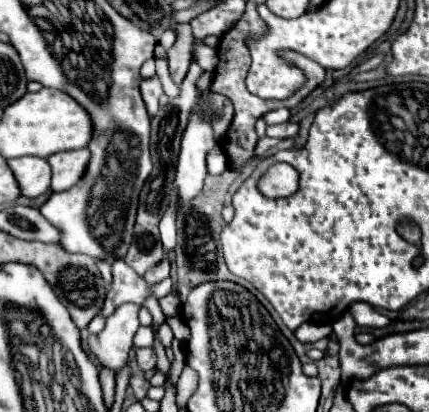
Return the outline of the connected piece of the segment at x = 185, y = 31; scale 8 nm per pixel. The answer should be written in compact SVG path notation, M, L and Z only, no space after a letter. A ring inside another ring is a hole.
M179 25L177 27L177 41L175 45L167 51L167 61L169 61L169 73L171 79L175 81L175 85L179 85L191 65L193 59L193 33L191 33L191 25Z

